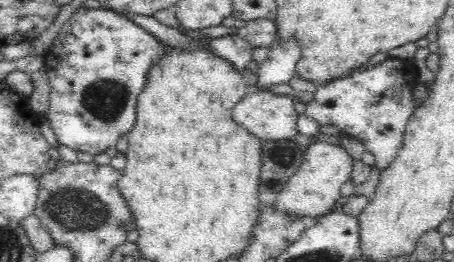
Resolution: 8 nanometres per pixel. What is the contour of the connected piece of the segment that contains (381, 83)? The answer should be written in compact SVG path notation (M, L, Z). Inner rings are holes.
M388 59L364 72L333 79L327 86L319 87L314 98L307 103L305 113L309 119L317 121L319 127L333 125L333 128L337 128L342 134L349 134L360 140L365 149L374 155L372 167L383 171L397 157L403 144L406 123L414 111L411 90L416 82L417 70L412 61Z

